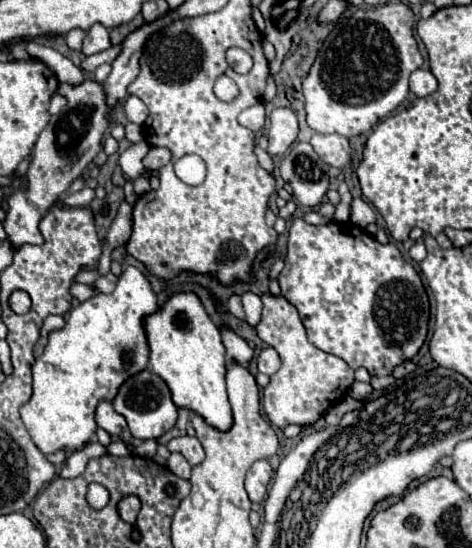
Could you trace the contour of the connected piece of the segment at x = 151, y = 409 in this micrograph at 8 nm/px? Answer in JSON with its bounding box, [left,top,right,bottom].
[113,370,177,440]

